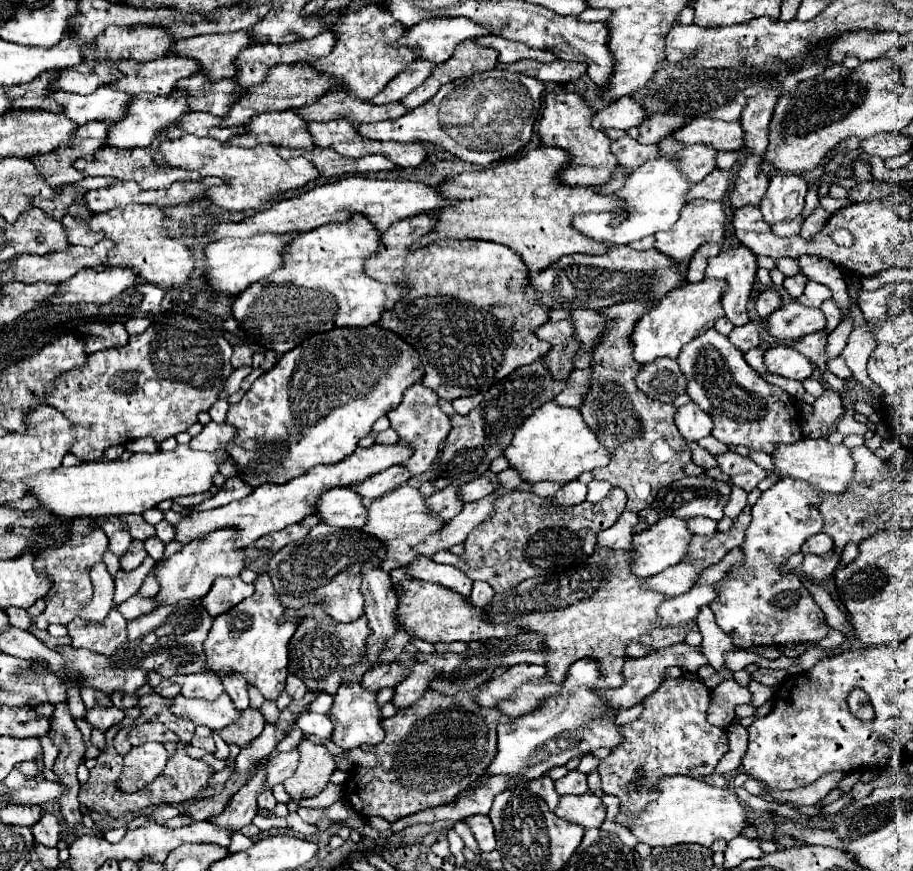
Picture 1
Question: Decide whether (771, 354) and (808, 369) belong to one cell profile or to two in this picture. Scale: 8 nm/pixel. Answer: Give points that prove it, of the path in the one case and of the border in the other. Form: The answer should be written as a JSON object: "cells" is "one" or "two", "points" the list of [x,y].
{"cells":"one","points":[[789,365]]}

